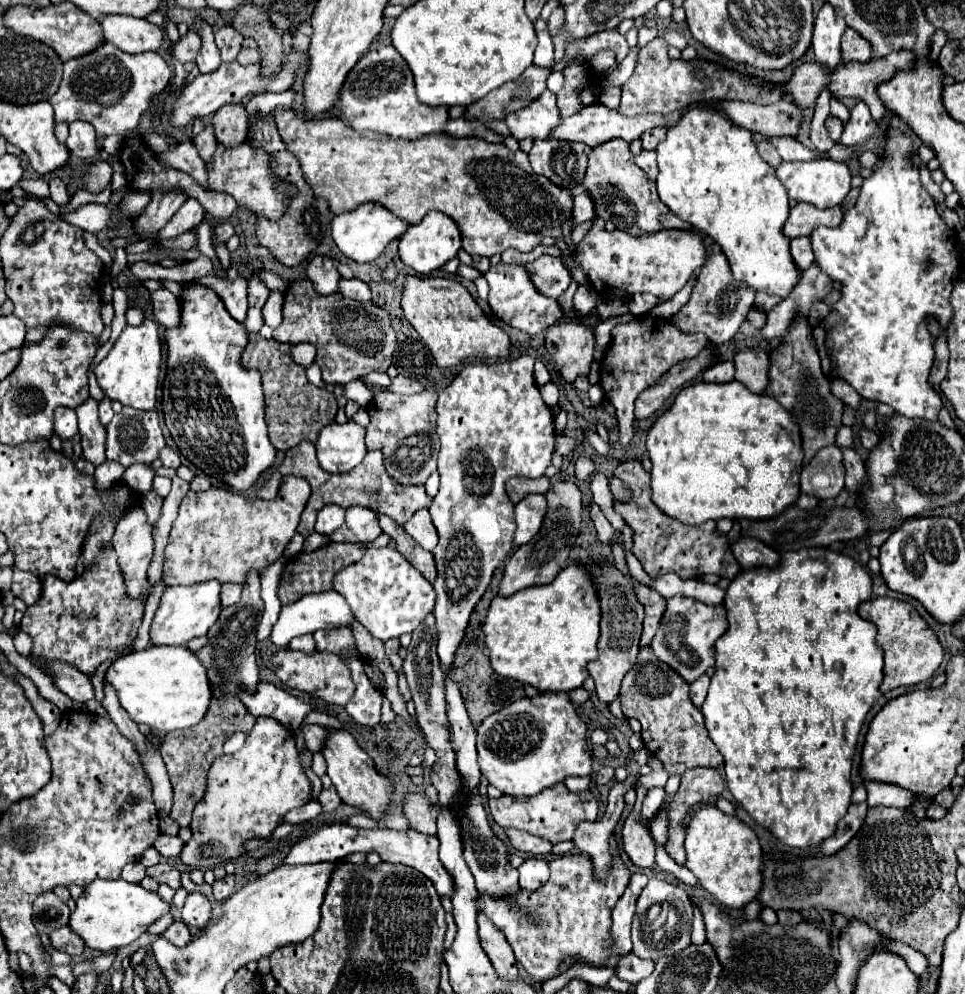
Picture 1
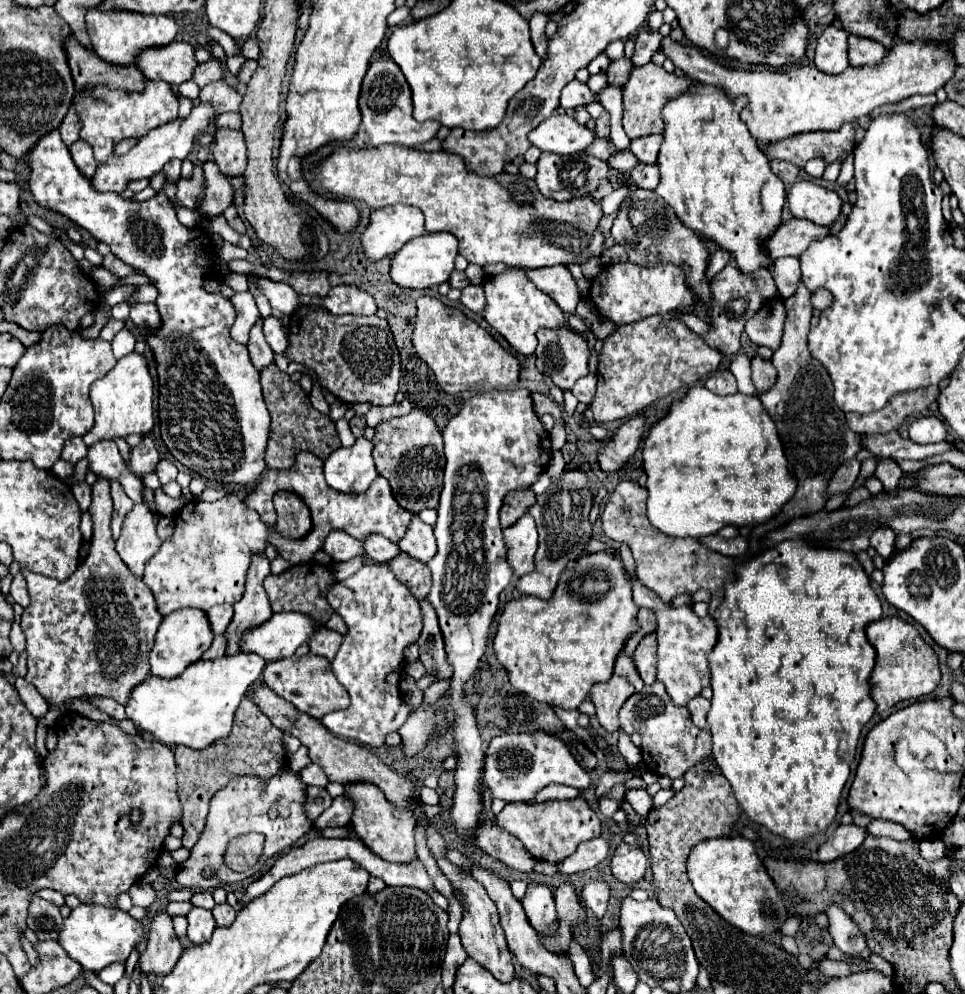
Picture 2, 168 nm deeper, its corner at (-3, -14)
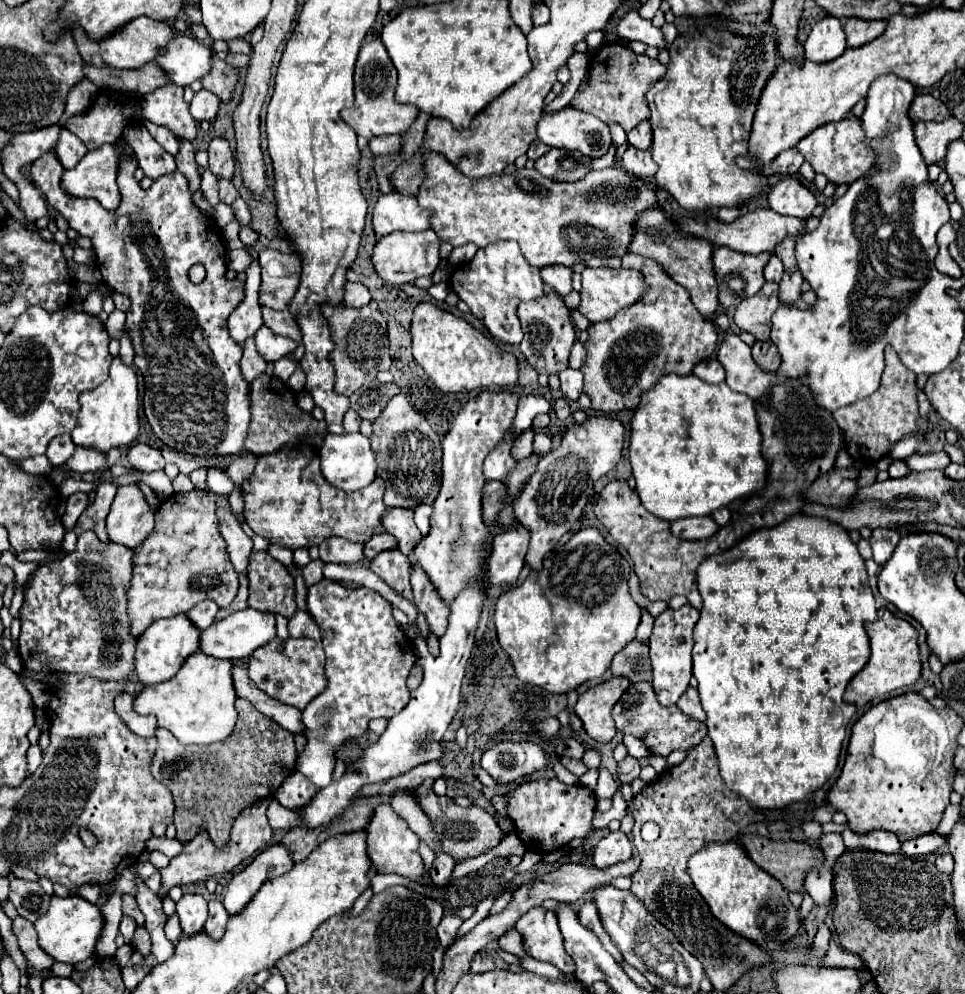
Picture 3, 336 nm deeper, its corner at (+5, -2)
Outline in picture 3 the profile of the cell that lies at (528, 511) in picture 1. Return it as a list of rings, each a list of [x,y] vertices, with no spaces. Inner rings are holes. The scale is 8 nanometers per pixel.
[[[524,526],[502,532],[494,538],[492,556],[488,560],[490,584],[514,584],[524,568],[524,556],[528,550],[528,530]]]

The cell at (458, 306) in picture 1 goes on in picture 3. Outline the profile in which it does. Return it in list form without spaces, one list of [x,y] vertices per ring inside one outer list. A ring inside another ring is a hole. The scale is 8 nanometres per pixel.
[[[422,302],[412,318],[412,354],[426,370],[440,392],[472,392],[492,386],[514,386],[518,382],[518,364],[510,352],[500,350],[490,338],[474,330],[468,322],[454,318],[450,312]]]

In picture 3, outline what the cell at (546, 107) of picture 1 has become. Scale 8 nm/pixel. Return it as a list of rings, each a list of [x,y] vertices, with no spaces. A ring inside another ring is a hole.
[[[562,108],[560,112],[554,112],[550,116],[542,116],[542,120],[538,122],[538,138],[554,148],[566,148],[566,150],[578,150],[582,156],[588,158],[602,158],[608,148],[612,146],[612,136],[610,136],[610,128],[608,124],[604,124],[602,120],[598,120],[596,116],[582,112],[582,110],[574,110],[574,108]]]

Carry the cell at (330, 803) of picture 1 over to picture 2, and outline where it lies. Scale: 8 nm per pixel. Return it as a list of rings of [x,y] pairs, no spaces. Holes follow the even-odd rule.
[[[308,786],[308,804],[306,804],[306,814],[308,818],[314,822],[320,812],[324,812],[328,806],[332,804],[330,794],[326,792],[326,788],[318,788],[318,786]]]

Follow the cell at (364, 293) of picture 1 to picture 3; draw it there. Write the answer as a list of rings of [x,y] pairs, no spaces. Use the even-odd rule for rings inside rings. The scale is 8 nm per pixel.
[[[348,282],[346,284],[346,296],[344,296],[344,306],[350,306],[350,308],[360,308],[360,306],[366,306],[370,304],[370,292],[364,284],[354,284],[354,282]]]

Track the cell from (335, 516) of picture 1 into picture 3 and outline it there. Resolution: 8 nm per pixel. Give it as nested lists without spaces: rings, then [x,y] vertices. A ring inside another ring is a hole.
[[[326,538],[320,544],[320,560],[322,562],[334,562],[334,564],[356,564],[364,558],[364,544],[350,542],[344,538]]]

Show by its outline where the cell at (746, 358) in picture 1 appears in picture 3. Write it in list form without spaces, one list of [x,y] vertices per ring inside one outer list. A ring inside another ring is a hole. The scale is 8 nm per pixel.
[[[770,340],[768,342],[756,342],[752,346],[752,356],[754,356],[756,364],[766,372],[774,372],[782,362],[776,344],[772,344]]]

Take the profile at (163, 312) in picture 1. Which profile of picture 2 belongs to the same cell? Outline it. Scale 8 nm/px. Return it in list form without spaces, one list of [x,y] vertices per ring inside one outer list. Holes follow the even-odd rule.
[[[134,304],[130,308],[130,320],[138,326],[158,328],[160,326],[160,314],[156,312],[156,304]]]

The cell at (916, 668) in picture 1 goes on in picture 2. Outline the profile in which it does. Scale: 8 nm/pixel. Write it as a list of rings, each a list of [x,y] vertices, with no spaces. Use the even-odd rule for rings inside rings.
[[[890,616],[868,624],[866,636],[876,648],[876,666],[872,670],[872,698],[878,704],[878,714],[896,706],[908,698],[920,698],[930,694],[940,682],[940,666],[934,650],[922,640],[918,630],[902,618]]]

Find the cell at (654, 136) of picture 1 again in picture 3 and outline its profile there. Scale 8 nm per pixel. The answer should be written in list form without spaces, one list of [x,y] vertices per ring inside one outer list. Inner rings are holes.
[[[644,120],[634,130],[630,130],[628,132],[628,142],[630,142],[630,146],[636,146],[640,150],[650,148],[652,146],[652,126],[650,126],[650,120]]]

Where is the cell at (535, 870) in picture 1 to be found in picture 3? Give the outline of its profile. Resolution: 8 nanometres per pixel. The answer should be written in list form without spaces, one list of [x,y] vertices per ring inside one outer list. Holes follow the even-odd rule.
[[[540,906],[532,908],[516,922],[516,930],[522,936],[524,952],[528,952],[530,958],[548,962],[564,974],[574,974],[576,964],[564,950],[562,934],[554,912],[548,912]]]

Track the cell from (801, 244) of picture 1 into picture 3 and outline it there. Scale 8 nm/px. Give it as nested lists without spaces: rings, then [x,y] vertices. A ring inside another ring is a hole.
[[[772,256],[772,260],[768,262],[768,266],[764,268],[764,278],[768,280],[768,282],[780,282],[782,280],[782,274],[784,274],[784,266],[782,266],[782,262],[780,262],[780,258],[776,258],[776,256]]]

